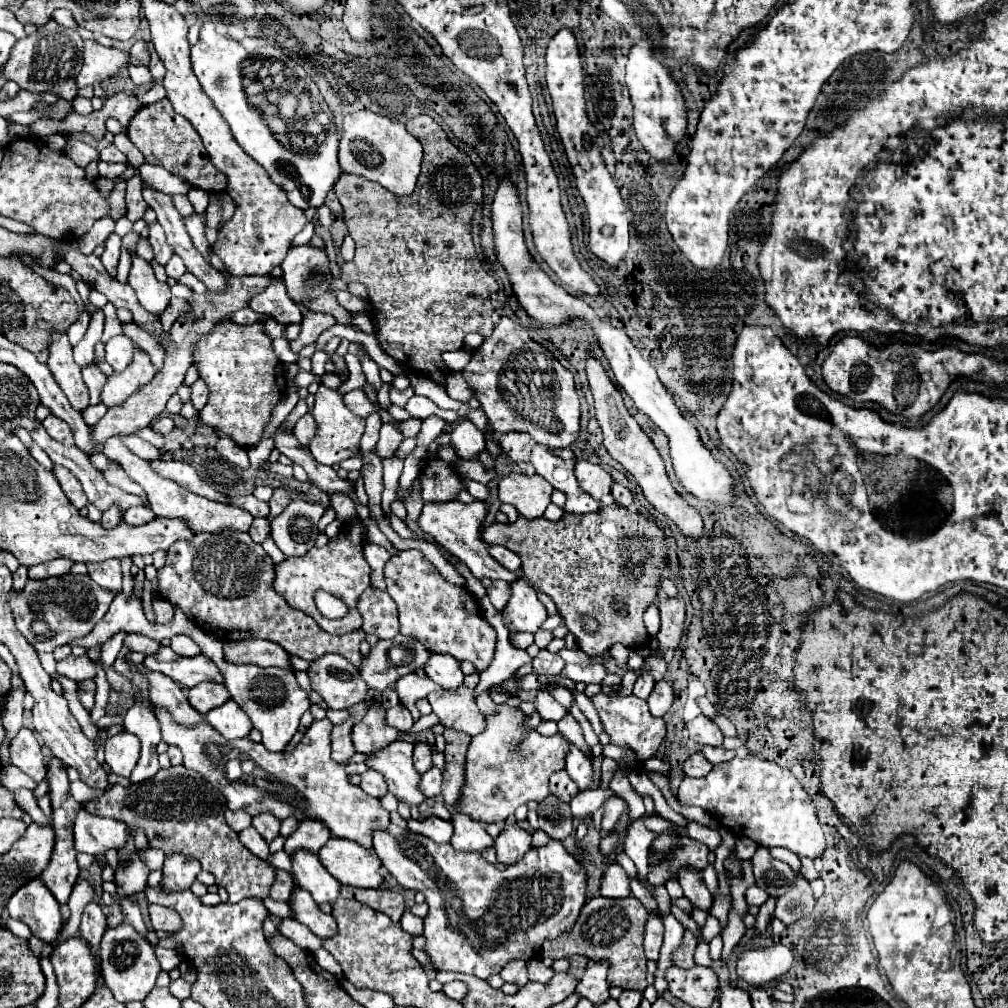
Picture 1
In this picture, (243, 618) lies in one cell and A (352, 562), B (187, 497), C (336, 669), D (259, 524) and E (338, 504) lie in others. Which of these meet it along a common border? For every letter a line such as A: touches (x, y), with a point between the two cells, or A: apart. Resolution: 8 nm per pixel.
A: touches (306, 613)
B: touches (223, 531)
C: touches (339, 655)
D: touches (252, 539)
E: apart

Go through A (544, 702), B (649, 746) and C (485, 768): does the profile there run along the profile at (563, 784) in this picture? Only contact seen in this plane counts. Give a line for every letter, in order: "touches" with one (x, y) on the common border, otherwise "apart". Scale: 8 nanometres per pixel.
A: apart
B: apart
C: touches (549, 778)

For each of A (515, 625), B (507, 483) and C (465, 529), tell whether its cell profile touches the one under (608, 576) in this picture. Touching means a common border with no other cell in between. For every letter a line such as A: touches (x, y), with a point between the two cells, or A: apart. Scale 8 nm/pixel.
A: touches (529, 582)
B: touches (533, 518)
C: touches (482, 539)

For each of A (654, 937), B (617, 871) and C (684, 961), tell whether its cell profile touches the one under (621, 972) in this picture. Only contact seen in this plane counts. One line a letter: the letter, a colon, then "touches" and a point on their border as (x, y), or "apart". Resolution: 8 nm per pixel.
A: touches (642, 937)
B: touches (614, 897)
C: apart

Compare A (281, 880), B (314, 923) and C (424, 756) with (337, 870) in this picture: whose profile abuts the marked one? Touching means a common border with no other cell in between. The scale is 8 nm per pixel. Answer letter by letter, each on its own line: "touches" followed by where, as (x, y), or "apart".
A: apart
B: apart
C: apart

